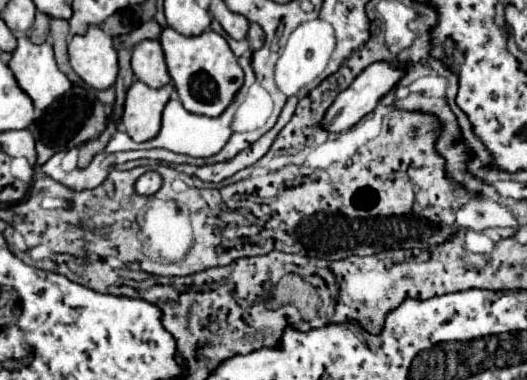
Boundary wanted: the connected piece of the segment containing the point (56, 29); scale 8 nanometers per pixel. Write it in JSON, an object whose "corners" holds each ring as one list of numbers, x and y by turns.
{"corners":[[51,19,51,39,53,39,53,49,55,49,57,65,69,77,71,83,79,83,79,77,75,75,75,71,69,65,67,37,69,37,69,23,65,19]]}

